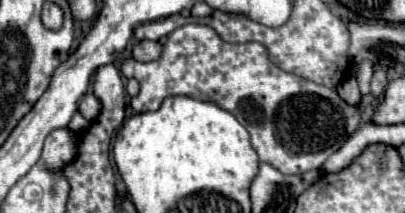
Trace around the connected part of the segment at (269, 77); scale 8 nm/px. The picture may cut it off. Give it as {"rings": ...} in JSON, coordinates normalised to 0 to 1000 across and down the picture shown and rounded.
{"rings":[[[454,117],[415,164],[415,202],[400,230],[400,268],[375,296],[346,296],[336,277],[311,277],[301,296],[301,352],[331,362],[346,390],[346,437],[326,455],[321,502],[336,531],[390,521],[400,474],[425,446],[464,446],[494,474],[528,474],[548,512],[568,521],[593,559],[622,643],[622,690],[637,746],[677,775],[696,812],[756,812],[765,793],[790,793],[800,756],[835,709],[889,587],[889,502],[849,484],[825,418],[770,390],[711,333],[696,333],[662,277],[662,239],[642,202],[563,202],[533,164],[514,117]]]}

